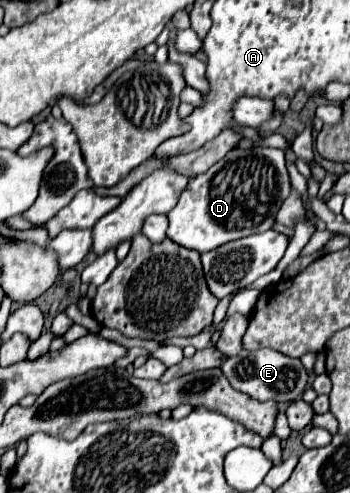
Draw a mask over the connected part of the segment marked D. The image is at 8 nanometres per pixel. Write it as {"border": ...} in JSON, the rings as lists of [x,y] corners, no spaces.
{"border":[[[238,147],[206,173],[196,175],[190,181],[190,187],[180,195],[178,205],[166,215],[170,221],[166,237],[186,249],[206,253],[228,241],[268,231],[290,191],[292,187],[282,149]]]}

